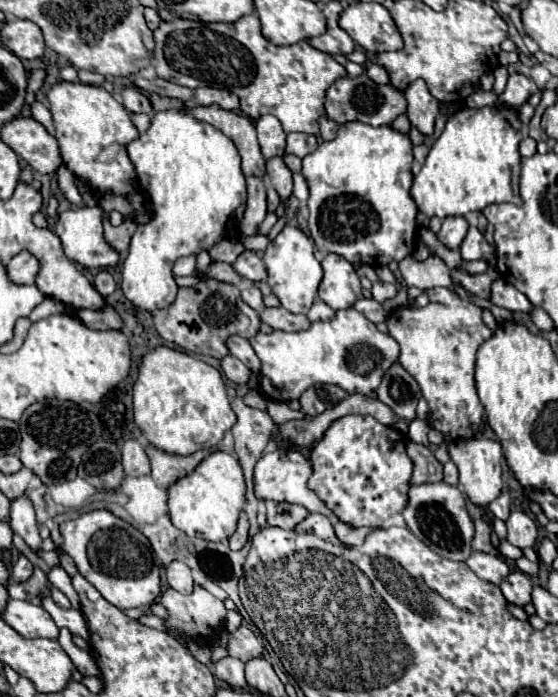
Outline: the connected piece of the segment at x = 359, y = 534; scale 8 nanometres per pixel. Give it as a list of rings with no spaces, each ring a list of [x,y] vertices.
[[[336,521],[336,523],[334,523],[334,533],[336,533],[336,537],[340,539],[342,545],[354,547],[354,545],[362,545],[362,541],[364,541],[366,535],[370,533],[370,529],[364,529],[364,527],[362,527],[362,529],[352,529],[350,525]]]

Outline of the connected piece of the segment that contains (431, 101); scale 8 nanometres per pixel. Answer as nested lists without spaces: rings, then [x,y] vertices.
[[[416,79],[408,85],[404,91],[404,97],[408,101],[408,119],[410,123],[424,135],[432,135],[434,121],[440,115],[440,101],[430,95],[426,83],[422,79]]]

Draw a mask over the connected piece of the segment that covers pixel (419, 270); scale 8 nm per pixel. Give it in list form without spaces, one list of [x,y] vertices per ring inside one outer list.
[[[430,255],[426,261],[416,261],[414,257],[406,257],[406,263],[400,263],[400,277],[406,287],[418,287],[422,291],[432,287],[453,289],[450,267],[438,257]]]

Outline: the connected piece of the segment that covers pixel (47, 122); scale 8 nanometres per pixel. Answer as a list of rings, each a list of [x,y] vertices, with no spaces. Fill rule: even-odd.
[[[34,101],[34,103],[32,103],[32,117],[34,117],[38,123],[42,123],[50,135],[54,135],[52,115],[50,115],[50,111],[48,111],[40,101]]]

